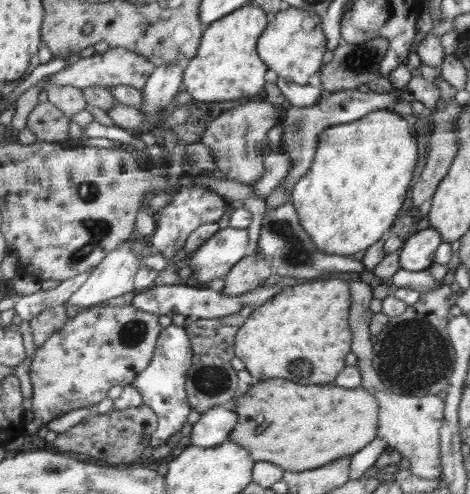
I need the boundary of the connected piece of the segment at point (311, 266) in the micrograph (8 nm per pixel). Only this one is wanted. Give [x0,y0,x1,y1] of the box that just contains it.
[255,199,365,279]

